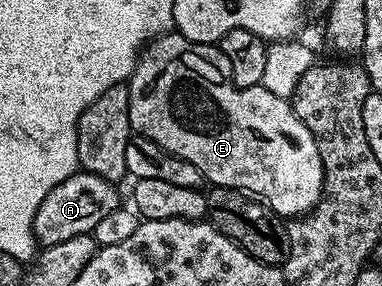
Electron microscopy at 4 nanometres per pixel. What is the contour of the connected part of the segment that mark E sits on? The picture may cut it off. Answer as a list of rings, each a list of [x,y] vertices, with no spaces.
[[[165,34],[156,37],[151,44],[141,51],[132,76],[126,81],[128,86],[128,113],[133,133],[145,136],[154,141],[162,150],[190,162],[190,166],[198,166],[209,185],[218,188],[239,189],[240,192],[253,198],[259,198],[280,218],[303,218],[316,207],[324,192],[324,171],[322,170],[322,154],[318,154],[318,142],[314,142],[314,134],[306,130],[302,118],[292,109],[288,100],[278,98],[278,94],[270,94],[263,84],[240,88],[232,81],[230,62],[226,62],[226,54],[215,44],[195,44],[179,34]]]

